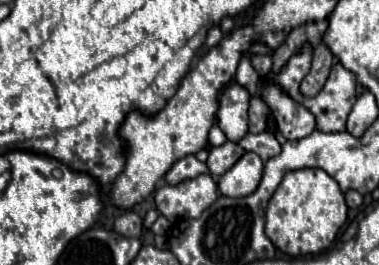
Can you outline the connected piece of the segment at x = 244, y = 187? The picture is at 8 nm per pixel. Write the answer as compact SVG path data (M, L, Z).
M246 152L242 160L234 164L234 168L230 168L218 178L220 194L230 198L242 198L252 194L260 184L262 170L264 170L262 158L256 152Z

